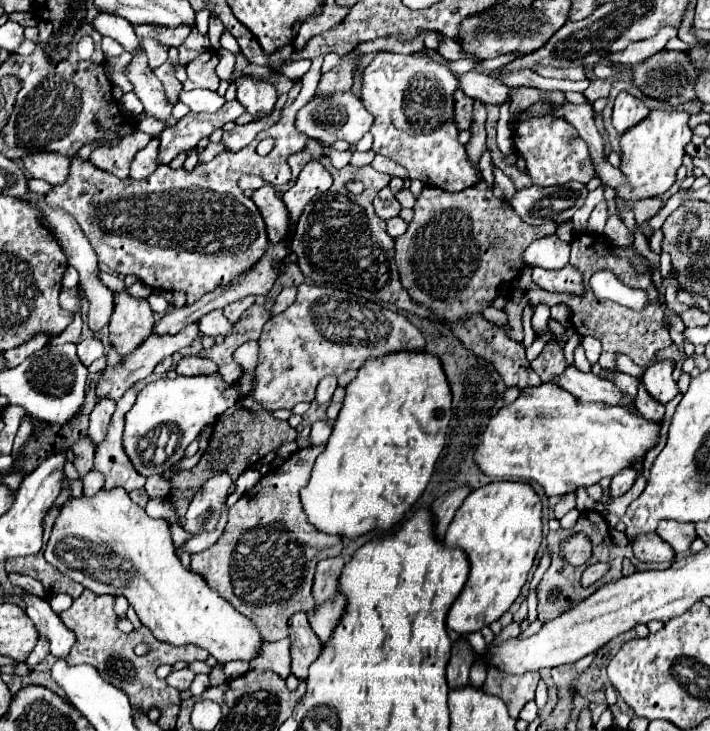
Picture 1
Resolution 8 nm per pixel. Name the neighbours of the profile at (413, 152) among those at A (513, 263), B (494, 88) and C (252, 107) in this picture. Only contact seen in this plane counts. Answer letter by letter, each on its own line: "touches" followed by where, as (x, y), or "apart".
A: touches (452, 192)
B: touches (457, 81)
C: apart

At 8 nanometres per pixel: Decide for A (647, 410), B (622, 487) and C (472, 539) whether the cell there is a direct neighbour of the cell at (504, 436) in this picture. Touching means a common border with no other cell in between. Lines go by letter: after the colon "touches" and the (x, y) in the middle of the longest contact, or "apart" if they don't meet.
A: touches (644, 418)
B: touches (622, 469)
C: touches (511, 480)

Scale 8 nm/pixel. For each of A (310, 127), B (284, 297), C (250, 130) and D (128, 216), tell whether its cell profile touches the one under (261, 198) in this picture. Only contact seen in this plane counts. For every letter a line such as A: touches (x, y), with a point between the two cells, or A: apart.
A: apart
B: apart
C: apart
D: touches (262, 218)

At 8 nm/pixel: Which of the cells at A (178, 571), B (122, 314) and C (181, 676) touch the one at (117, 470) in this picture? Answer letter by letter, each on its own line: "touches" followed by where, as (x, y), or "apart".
A: touches (116, 487)
B: apart
C: apart

